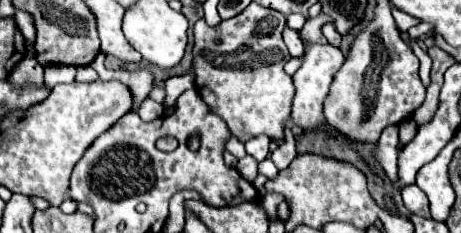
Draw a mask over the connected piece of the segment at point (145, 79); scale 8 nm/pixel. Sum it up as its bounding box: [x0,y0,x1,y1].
[91,56,153,110]

